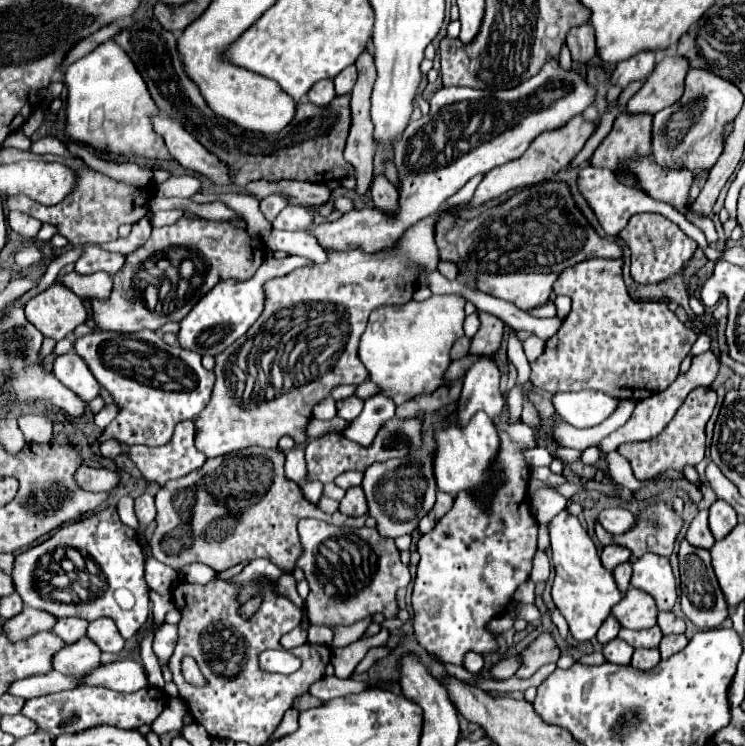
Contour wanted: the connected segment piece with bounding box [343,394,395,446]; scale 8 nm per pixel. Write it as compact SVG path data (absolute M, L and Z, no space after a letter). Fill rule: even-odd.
M377 394L365 400L361 416L355 418L347 430L343 430L343 436L363 440L363 446L369 446L379 428L385 424L387 418L393 418L393 414L395 414L395 404L391 402L391 398Z

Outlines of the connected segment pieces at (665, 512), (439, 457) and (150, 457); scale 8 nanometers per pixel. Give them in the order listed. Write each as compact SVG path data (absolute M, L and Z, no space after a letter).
M659 500L659 502L649 502L645 508L639 510L639 518L637 518L637 524L627 532L627 534L621 534L621 536L615 536L615 534L609 534L601 524L595 526L595 534L599 538L599 542L603 546L609 546L609 544L619 544L619 546L625 546L633 552L635 558L641 558L643 554L647 552L653 552L657 556L671 556L673 552L673 546L675 546L675 540L679 536L683 528L683 518L673 510L673 506L665 500Z
M477 412L467 426L451 424L445 430L435 430L433 438L437 444L435 458L433 458L437 488L451 496L457 496L457 492L461 492L461 490L483 492L483 484L487 480L487 470L499 450L499 436L497 436L497 430L491 422L491 418L483 412Z
M179 422L175 426L175 434L171 438L169 444L165 446L157 446L157 448L149 448L149 446L131 446L129 448L129 458L137 464L137 468L143 472L143 476L149 482L157 482L159 486L165 486L167 480L175 480L175 478L183 478L193 470L199 470L205 464L205 454L199 452L193 444L195 438L195 424L193 422Z

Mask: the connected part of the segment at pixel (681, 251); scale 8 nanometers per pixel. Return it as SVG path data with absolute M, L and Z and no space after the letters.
M635 214L619 236L631 248L631 276L639 284L657 284L683 270L685 262L697 250L697 242L681 232L681 228L661 214Z

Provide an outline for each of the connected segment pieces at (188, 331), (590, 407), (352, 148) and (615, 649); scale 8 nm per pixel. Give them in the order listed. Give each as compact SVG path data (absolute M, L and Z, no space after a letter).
M287 256L287 258L267 258L261 268L255 272L251 280L239 282L239 280L223 280L219 286L215 286L209 294L205 294L195 308L187 314L187 318L181 320L181 330L179 330L179 344L187 350L195 350L199 354L211 354L217 356L223 352L227 346L231 346L235 340L239 340L251 326L253 322L261 316L263 306L265 306L265 294L263 294L263 284L271 278L277 276L287 276L295 268L301 266L313 266L315 262L309 258L299 258L299 256Z
M583 390L583 392L565 392L555 394L553 404L557 414L575 428L593 428L609 418L611 412L619 406L617 398L611 398L603 392Z
M367 50L357 58L355 66L357 66L359 78L357 78L357 84L355 84L353 92L351 92L351 114L353 114L353 122L351 122L351 132L349 132L347 146L345 146L345 160L355 168L355 180L357 180L355 192L359 196L365 196L367 190L369 190L369 186L371 186L371 180L373 180L375 140L373 140L373 122L371 122L371 114L369 114L369 98L371 98L371 90L373 90L377 72L375 72L373 56Z
M615 638L603 646L603 654L611 664L629 664L633 648L627 646L627 642L623 642L621 638Z

